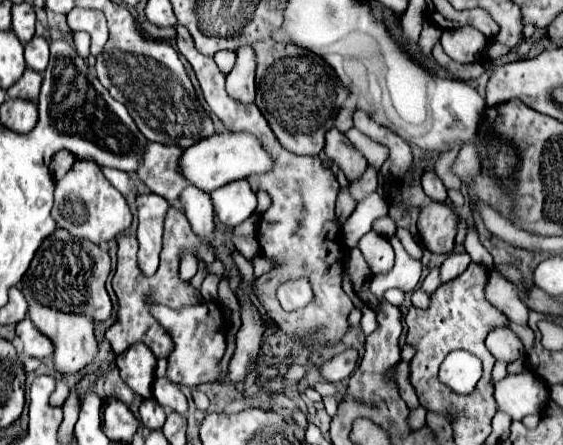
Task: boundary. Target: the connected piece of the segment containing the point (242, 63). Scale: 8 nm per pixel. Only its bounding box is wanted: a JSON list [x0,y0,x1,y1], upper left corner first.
[226,47,256,103]

